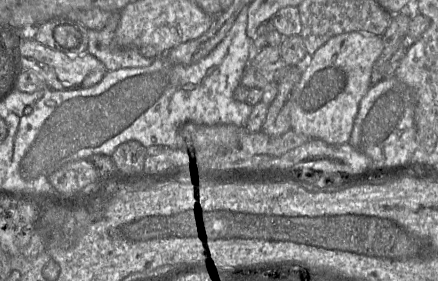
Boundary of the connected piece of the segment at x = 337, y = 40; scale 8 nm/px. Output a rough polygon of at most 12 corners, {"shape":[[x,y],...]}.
{"shape":[[336,35],[290,95],[291,130],[349,142],[383,51]]}

